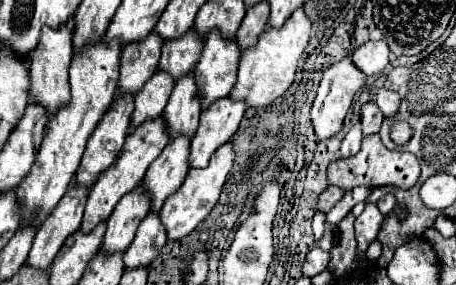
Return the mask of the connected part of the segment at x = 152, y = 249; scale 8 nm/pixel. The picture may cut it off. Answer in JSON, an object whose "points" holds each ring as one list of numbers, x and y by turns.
{"points":[[148,214,142,224,138,226,134,242,128,246,124,254,124,264,126,268,138,268,138,266,148,266,162,250,166,244,168,236,164,230,164,224,160,222,158,214]]}

